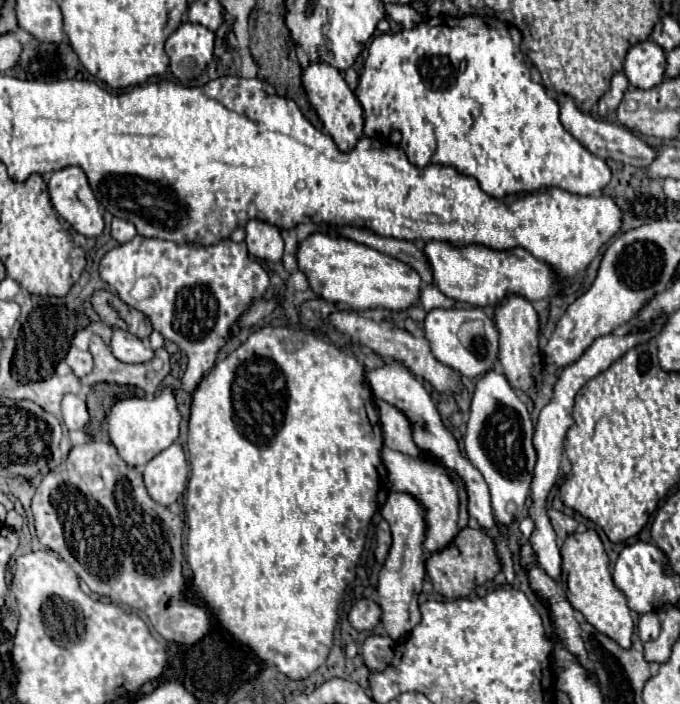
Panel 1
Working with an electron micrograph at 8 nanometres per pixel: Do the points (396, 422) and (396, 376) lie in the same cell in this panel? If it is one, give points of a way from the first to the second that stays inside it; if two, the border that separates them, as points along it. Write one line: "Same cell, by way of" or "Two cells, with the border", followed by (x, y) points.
Two cells, with the border (377, 396), (381, 400), (387, 401), (390, 405), (400, 409), (402, 413), (405, 413), (405, 416), (412, 423), (413, 440), (425, 455)

